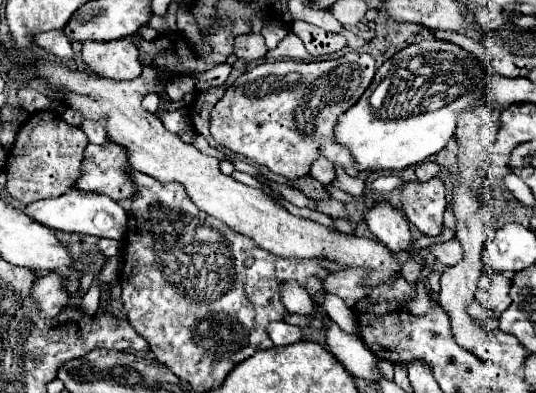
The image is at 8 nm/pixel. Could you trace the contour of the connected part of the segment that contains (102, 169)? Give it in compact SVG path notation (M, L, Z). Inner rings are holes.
M110 138L104 146L88 144L82 178L76 182L76 188L124 200L136 192L136 184L130 180L130 170L132 166L128 162L128 152Z

